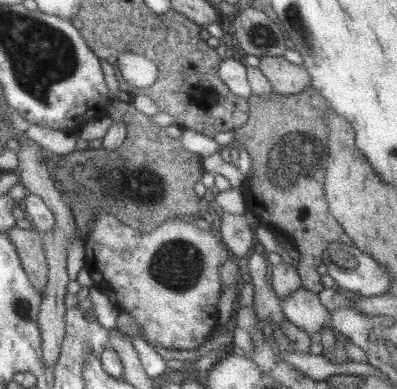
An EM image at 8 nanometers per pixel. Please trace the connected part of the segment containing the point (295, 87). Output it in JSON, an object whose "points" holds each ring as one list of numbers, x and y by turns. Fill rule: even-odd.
{"points":[[261,56,259,68,277,94,301,93,311,88,313,83,305,66,291,63,285,56]]}

